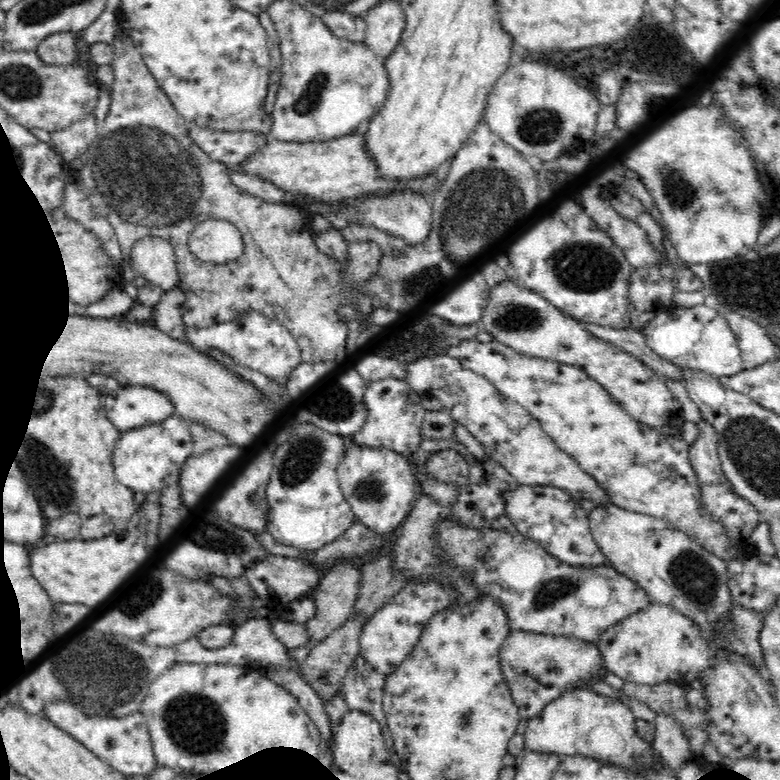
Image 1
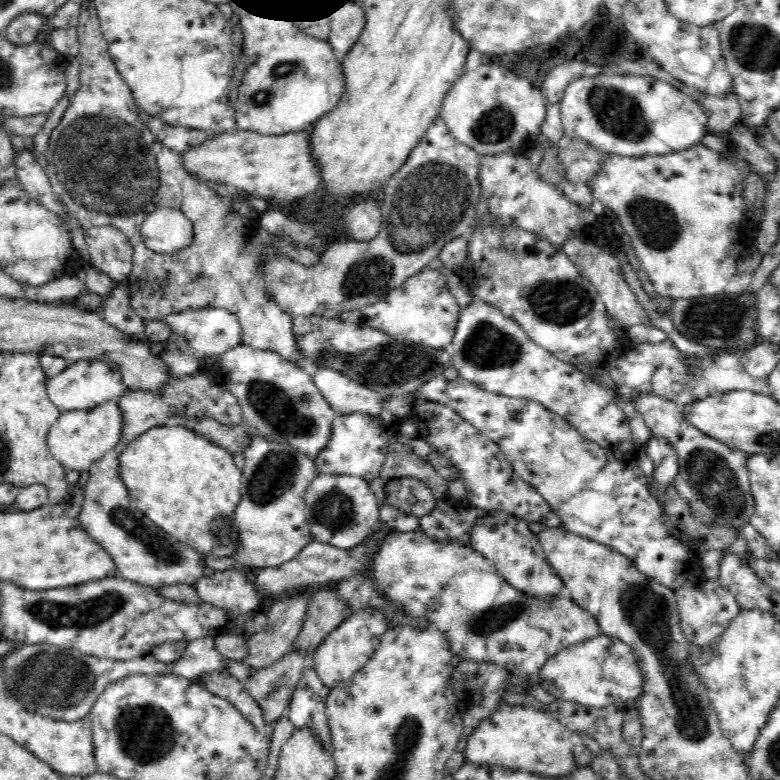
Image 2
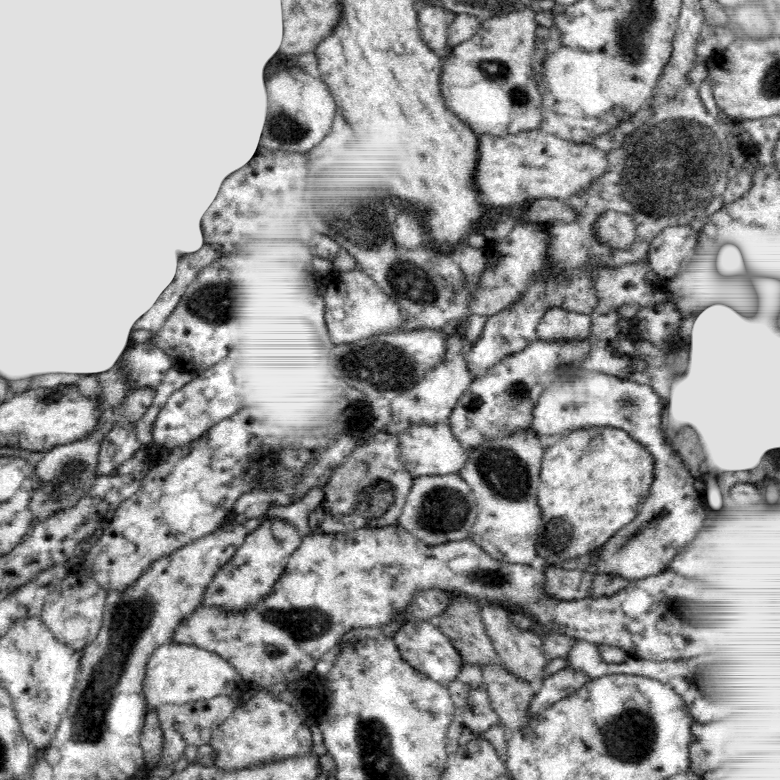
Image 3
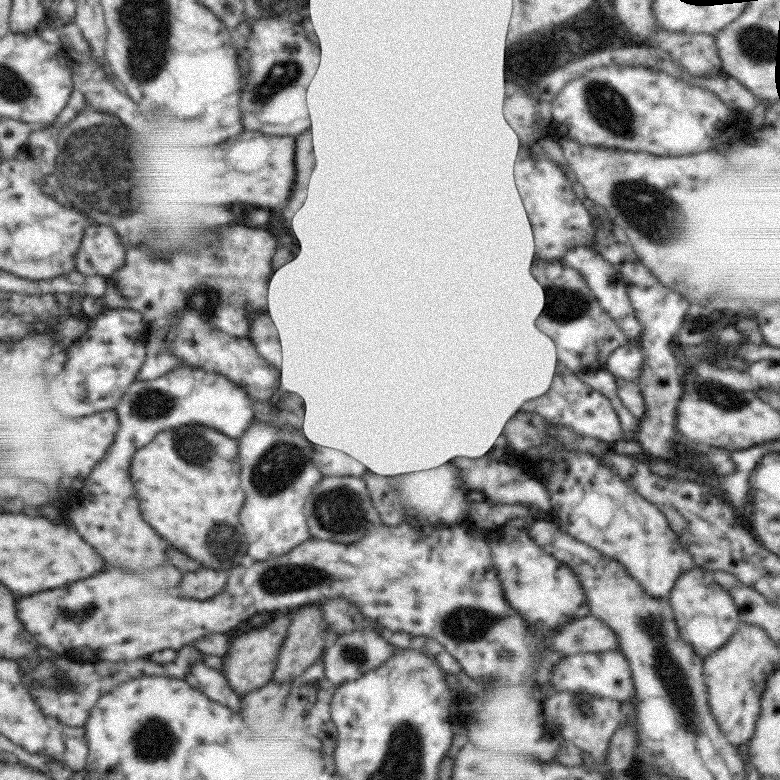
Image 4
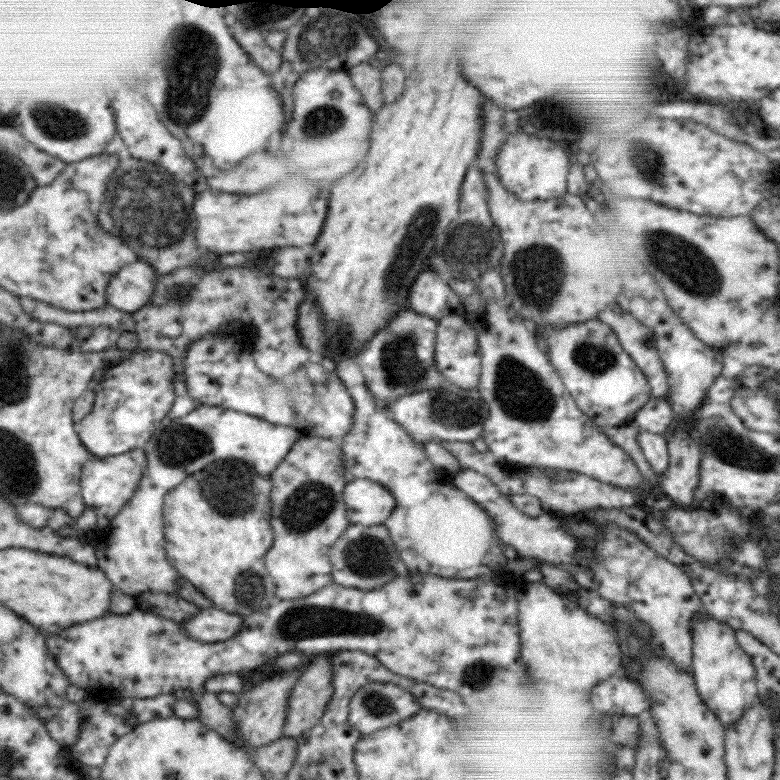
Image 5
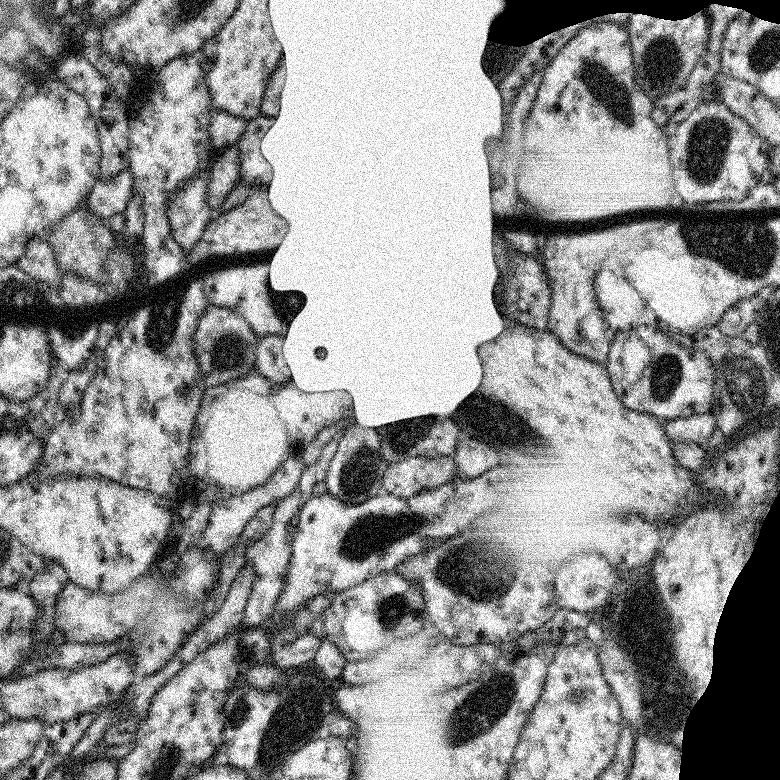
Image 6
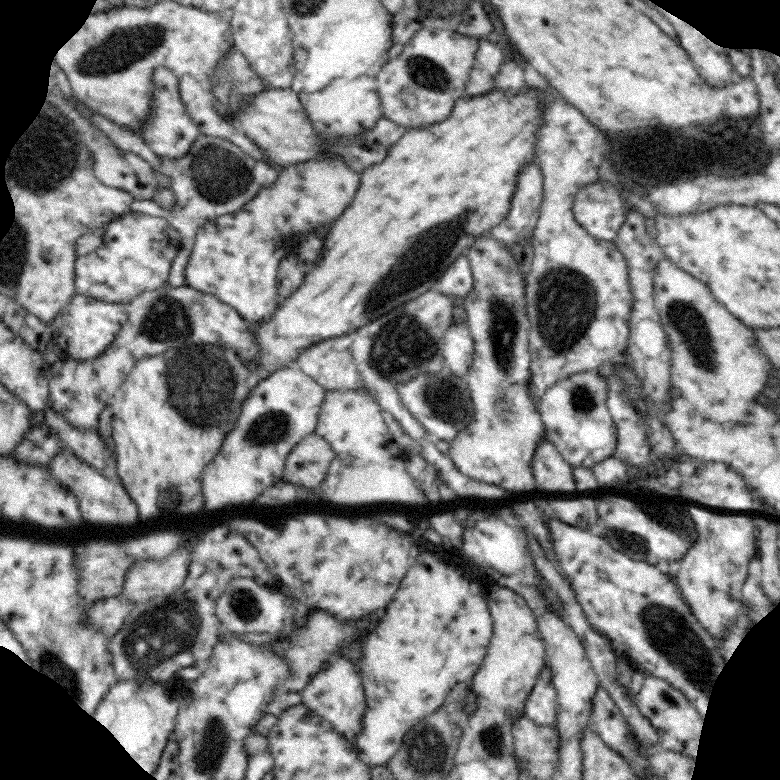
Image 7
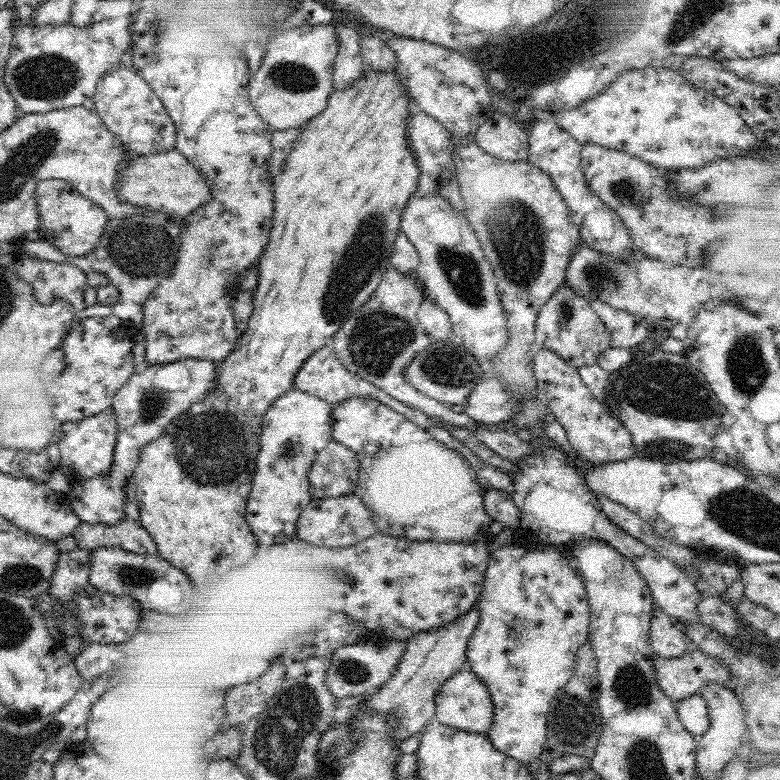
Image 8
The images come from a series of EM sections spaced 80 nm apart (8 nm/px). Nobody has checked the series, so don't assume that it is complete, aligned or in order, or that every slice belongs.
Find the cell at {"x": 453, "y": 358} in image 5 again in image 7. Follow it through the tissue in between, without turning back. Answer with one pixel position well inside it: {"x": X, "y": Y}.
{"x": 458, "y": 354}

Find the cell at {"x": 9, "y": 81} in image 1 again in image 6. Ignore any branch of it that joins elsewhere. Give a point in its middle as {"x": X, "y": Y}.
{"x": 714, "y": 156}

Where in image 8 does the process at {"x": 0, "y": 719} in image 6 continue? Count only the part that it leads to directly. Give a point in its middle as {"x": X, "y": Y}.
{"x": 694, "y": 715}

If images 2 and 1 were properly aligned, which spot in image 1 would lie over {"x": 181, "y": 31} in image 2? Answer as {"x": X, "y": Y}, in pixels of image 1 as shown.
{"x": 217, "y": 40}

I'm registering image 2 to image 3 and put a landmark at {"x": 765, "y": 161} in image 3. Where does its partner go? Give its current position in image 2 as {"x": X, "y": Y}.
{"x": 14, "y": 161}

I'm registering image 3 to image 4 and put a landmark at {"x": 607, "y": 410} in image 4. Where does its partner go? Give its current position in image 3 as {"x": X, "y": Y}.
{"x": 172, "y": 410}

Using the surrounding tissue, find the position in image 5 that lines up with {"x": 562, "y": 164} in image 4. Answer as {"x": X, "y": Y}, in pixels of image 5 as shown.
{"x": 600, "y": 218}

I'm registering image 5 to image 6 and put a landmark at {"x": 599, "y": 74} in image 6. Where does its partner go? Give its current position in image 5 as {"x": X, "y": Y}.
{"x": 15, "y": 239}

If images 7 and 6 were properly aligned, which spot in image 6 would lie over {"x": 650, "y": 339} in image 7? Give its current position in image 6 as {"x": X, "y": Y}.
{"x": 469, "y": 663}

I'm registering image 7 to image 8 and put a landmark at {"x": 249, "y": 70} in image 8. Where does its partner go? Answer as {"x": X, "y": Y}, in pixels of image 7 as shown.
{"x": 388, "y": 51}

